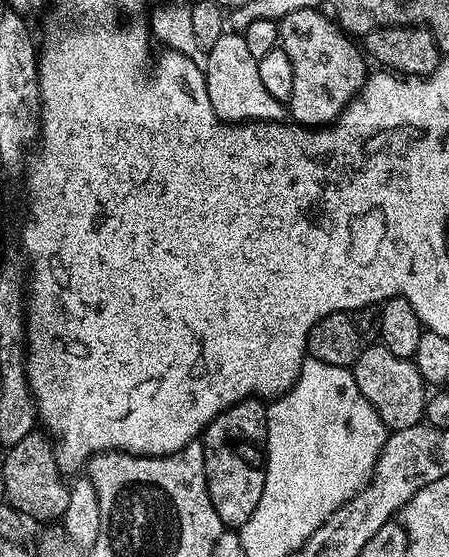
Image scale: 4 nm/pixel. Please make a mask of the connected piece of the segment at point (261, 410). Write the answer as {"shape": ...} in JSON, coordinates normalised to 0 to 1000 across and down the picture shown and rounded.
{"shape":[[[572,715],[541,716],[494,738],[448,783],[457,813],[457,856],[465,892],[474,899],[474,914],[483,914],[483,928],[492,928],[499,948],[530,950],[563,928],[563,914],[572,914],[572,899],[581,899],[581,885],[590,878],[590,849],[595,847],[595,732],[588,718]]]}

